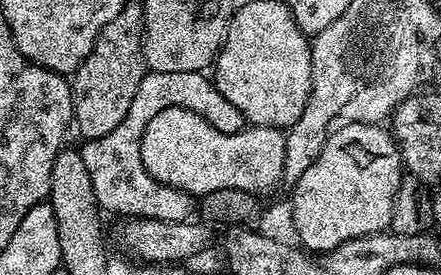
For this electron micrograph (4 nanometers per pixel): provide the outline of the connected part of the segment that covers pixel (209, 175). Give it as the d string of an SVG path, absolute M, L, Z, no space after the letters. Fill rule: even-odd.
M165 108L146 123L144 138L140 142L140 158L146 173L156 182L189 192L191 197L199 198L210 191L234 187L236 190L262 194L270 192L278 183L283 183L286 170L286 136L281 128L244 126L239 132L216 130L200 114L187 108Z

